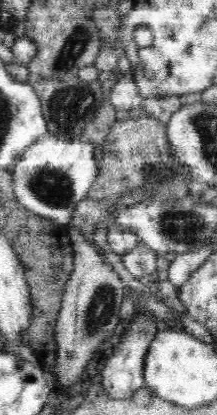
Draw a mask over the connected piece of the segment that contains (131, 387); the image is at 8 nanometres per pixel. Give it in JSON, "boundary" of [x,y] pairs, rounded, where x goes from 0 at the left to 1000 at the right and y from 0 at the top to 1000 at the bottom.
{"boundary":[[[645,761],[618,771],[618,781],[581,795],[562,810],[562,824],[544,839],[516,836],[525,858],[493,867],[475,892],[456,901],[456,920],[488,937],[488,947],[525,959],[599,957],[636,935],[668,930],[664,880],[677,848],[700,819],[719,810],[719,781],[682,761]]]}

